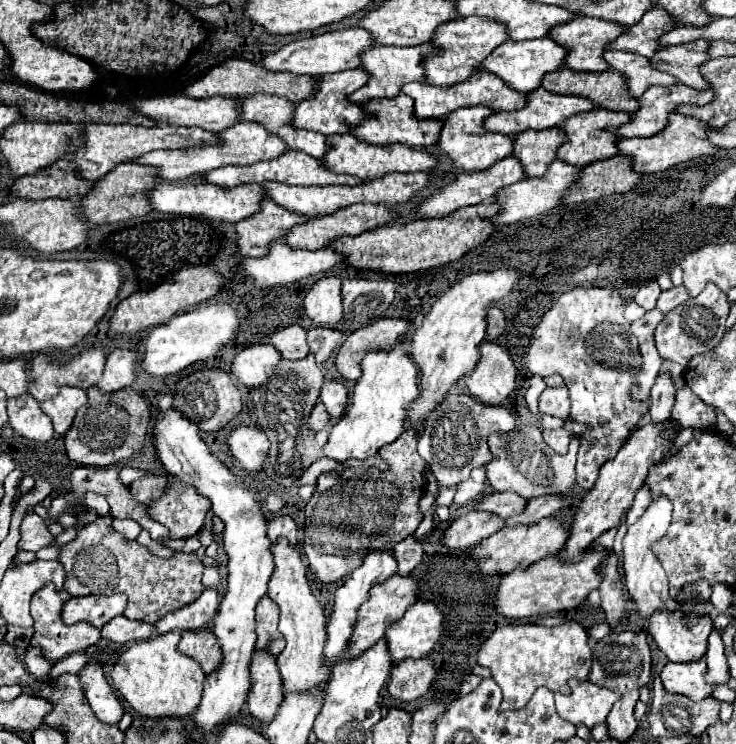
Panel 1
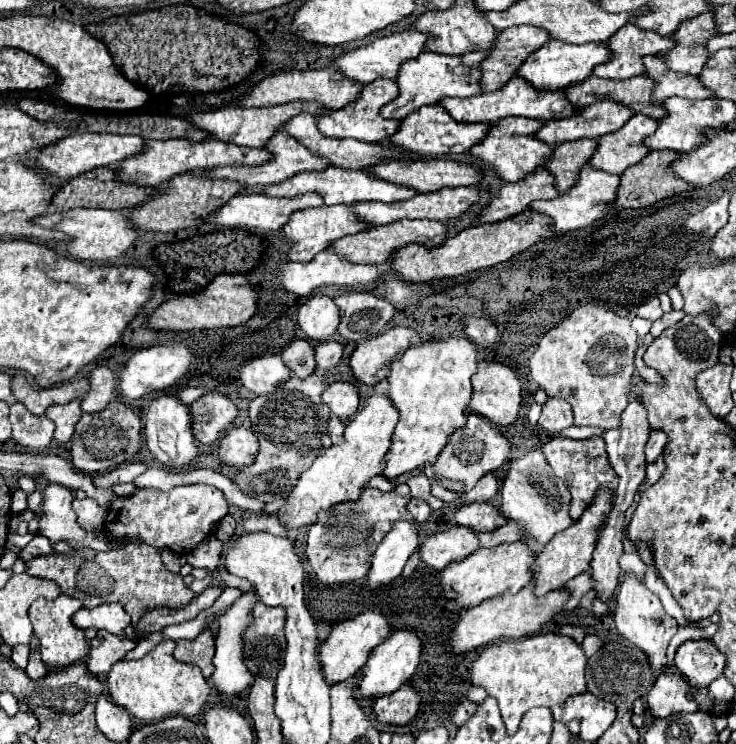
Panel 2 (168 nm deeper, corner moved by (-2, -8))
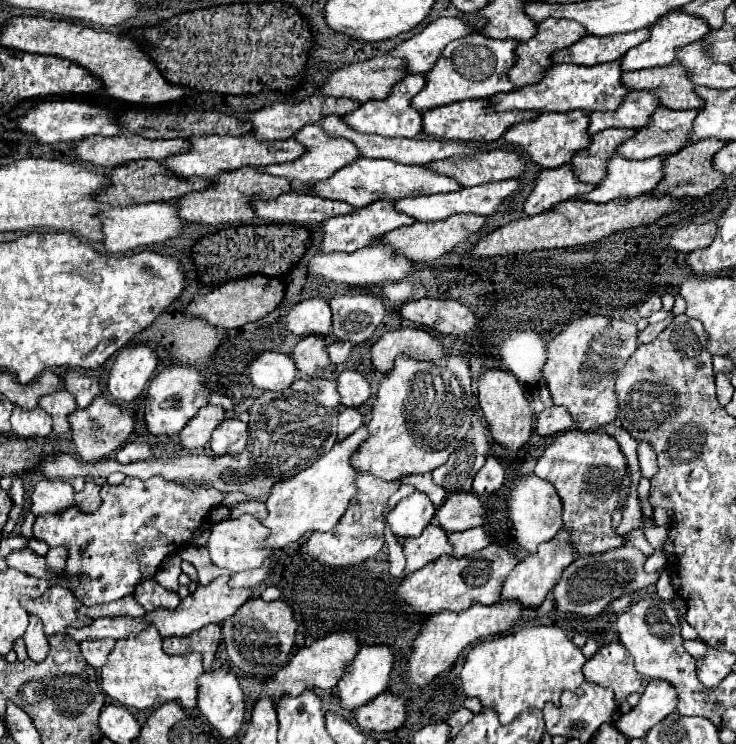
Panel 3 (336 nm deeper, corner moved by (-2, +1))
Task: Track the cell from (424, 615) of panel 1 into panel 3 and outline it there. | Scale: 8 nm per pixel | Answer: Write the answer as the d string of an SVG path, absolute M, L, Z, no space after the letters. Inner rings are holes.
M363 646L339 680L341 704L355 710L387 690L395 668L393 646Z

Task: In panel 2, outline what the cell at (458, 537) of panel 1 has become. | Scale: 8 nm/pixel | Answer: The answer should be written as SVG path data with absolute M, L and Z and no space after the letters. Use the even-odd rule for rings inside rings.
M451 527L443 533L435 533L421 543L419 559L437 571L443 571L447 563L461 561L479 549L479 539L469 527Z

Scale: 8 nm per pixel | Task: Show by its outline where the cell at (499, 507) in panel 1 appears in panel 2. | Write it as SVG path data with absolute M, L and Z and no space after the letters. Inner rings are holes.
M467 503L459 507L455 511L455 521L457 525L475 529L475 533L495 531L497 527L503 527L507 523L507 519L501 517L491 503Z

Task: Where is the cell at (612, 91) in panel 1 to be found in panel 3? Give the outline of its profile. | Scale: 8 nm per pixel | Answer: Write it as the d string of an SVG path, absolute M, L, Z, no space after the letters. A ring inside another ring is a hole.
M663 66L625 72L621 84L629 90L649 90L659 98L659 104L669 110L687 110L699 108L699 98L693 92L693 84L683 80L683 68Z

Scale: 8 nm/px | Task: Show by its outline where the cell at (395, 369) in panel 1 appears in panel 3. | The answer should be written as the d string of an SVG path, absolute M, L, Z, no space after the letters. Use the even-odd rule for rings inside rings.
M365 420L351 436L337 442L327 454L323 454L307 470L301 470L295 476L281 480L271 488L271 494L265 502L269 516L261 520L267 528L271 528L267 546L285 548L289 542L299 540L307 532L313 532L313 530L327 532L337 524L337 520L347 510L349 500L357 494L355 482L361 476L361 472L353 468L351 458L367 438L369 438L369 432L367 432L367 420Z

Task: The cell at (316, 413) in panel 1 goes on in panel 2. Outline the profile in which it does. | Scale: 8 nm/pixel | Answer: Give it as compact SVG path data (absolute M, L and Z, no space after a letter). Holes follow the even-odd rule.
M331 415L331 421L329 421L329 435L331 435L333 443L343 441L343 429L345 429L345 423L343 423L339 417Z

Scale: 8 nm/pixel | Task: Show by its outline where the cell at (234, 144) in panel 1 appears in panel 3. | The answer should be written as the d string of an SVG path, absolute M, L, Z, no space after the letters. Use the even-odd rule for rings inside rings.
M317 124L313 126L303 126L299 132L295 132L293 140L297 140L299 144L303 144L305 152L299 160L293 160L293 162L283 162L283 164L269 164L269 166L263 166L263 168L257 168L259 172L267 172L267 174L273 174L273 176L281 176L281 178L287 178L291 180L293 186L301 188L305 184L313 184L313 182L319 182L319 180L325 180L329 176L333 176L339 168L351 164L351 160L355 160L359 156L357 148L345 140L345 138L331 138L327 136Z

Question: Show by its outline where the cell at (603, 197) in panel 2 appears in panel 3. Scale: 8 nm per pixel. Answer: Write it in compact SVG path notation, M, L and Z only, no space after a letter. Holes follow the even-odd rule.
M613 154L607 160L605 178L589 192L579 196L579 200L605 204L613 200L629 200L641 194L651 192L661 180L661 160L663 156L647 158L647 160L623 160Z

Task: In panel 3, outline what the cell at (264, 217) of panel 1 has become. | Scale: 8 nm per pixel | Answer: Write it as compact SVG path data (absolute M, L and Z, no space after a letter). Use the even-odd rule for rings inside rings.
M377 200L377 202L371 202L371 204L363 206L363 208L355 208L351 214L333 216L333 218L323 220L319 224L319 228L323 232L319 252L321 254L329 254L329 252L353 252L353 250L359 250L363 246L375 244L385 232L391 232L391 230L395 230L399 226L407 226L407 224L413 224L413 222L415 220L411 216L395 212L393 200Z

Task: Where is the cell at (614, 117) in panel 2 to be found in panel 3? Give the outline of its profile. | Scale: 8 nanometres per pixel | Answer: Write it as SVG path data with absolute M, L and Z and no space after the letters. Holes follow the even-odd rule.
M631 90L613 112L591 112L589 114L589 134L601 132L605 128L641 128L647 124L651 110L659 106L655 94L647 90Z

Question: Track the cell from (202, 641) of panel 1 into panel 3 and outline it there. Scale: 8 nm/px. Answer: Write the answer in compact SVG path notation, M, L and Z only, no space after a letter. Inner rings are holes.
M207 624L201 630L181 636L181 638L165 638L163 650L167 654L189 654L199 652L203 654L203 666L205 670L211 670L217 646L221 642L221 626L219 624Z

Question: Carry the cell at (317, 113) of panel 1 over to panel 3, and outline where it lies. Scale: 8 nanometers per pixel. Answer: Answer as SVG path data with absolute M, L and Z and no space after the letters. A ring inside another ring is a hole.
M423 74L405 76L401 78L389 92L385 100L369 100L361 104L355 112L343 116L343 122L347 122L351 128L373 128L373 130L357 130L357 132L377 132L381 136L399 136L399 138L415 138L421 132L421 114L415 112L415 108L409 106L411 96L423 88Z

